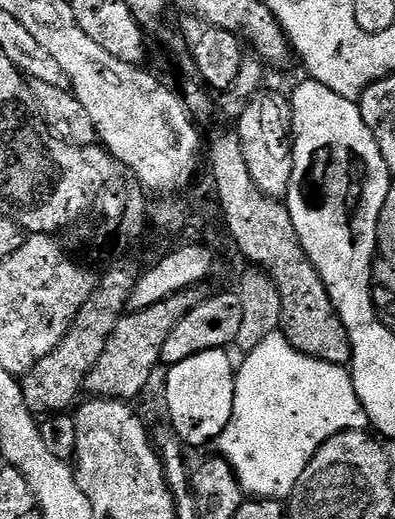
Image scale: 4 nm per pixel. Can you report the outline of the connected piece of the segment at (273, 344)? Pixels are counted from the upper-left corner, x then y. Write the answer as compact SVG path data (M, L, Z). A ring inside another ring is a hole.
M281 331L268 334L256 350L245 353L244 359L242 365L237 365L234 378L234 412L227 428L216 439L216 446L222 451L221 459L232 466L247 497L285 501L325 442L345 431L363 431L370 423L350 370L296 350Z

